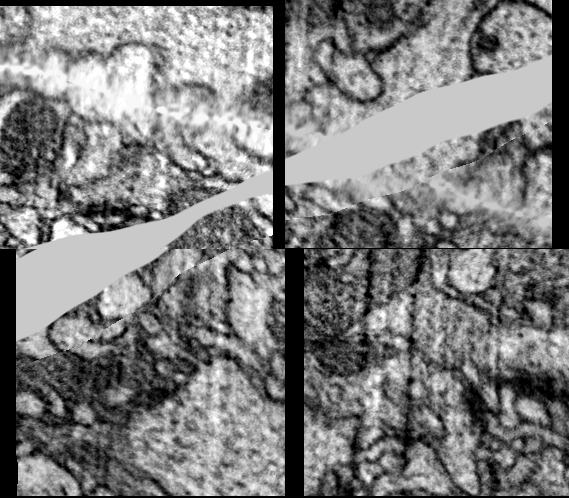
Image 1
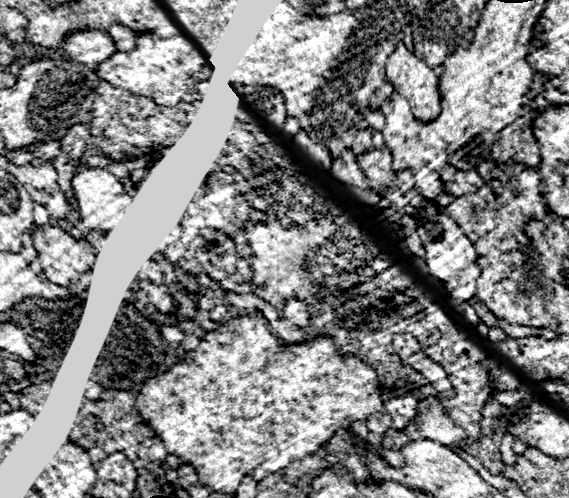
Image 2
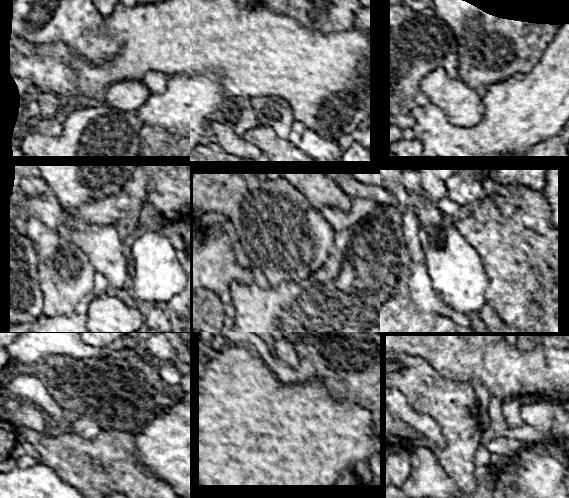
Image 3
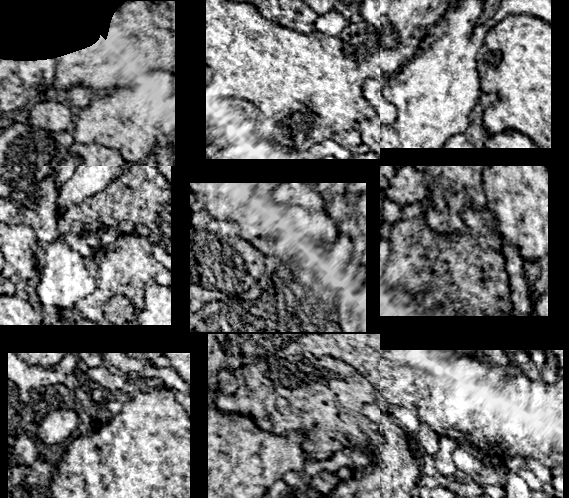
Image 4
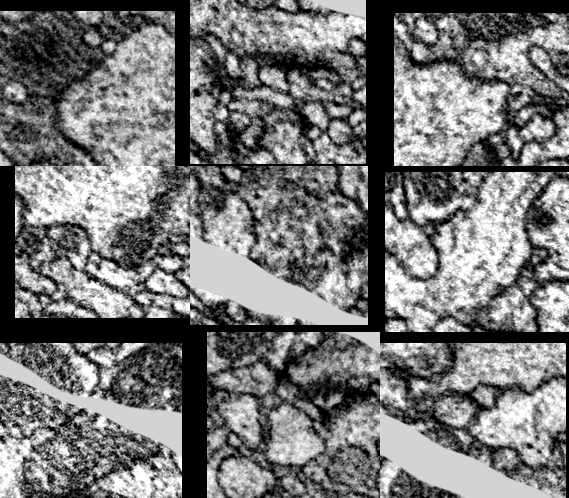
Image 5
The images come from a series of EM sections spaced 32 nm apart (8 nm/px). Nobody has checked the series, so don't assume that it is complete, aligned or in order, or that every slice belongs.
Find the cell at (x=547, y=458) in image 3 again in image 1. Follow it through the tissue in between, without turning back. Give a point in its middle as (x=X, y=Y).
(x=550, y=475)

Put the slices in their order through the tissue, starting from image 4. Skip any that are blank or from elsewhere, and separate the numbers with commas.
4, 1, 5, 3, 2

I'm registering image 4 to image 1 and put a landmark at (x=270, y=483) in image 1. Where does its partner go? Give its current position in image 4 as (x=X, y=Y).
(x=214, y=490)

